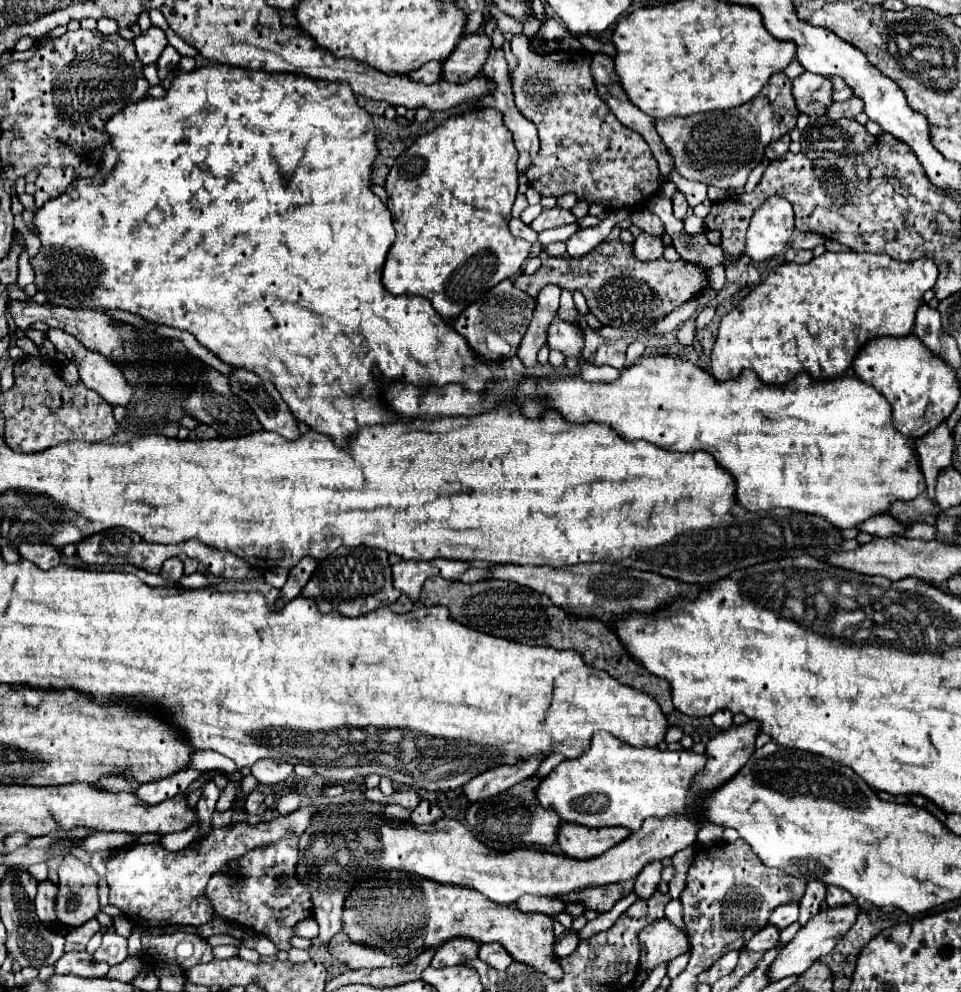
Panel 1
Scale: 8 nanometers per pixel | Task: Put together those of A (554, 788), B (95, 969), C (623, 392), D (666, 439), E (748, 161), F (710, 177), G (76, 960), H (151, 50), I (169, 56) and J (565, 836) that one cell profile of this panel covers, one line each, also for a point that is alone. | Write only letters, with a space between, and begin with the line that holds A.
A
B G
C D
E F
H
I
J

